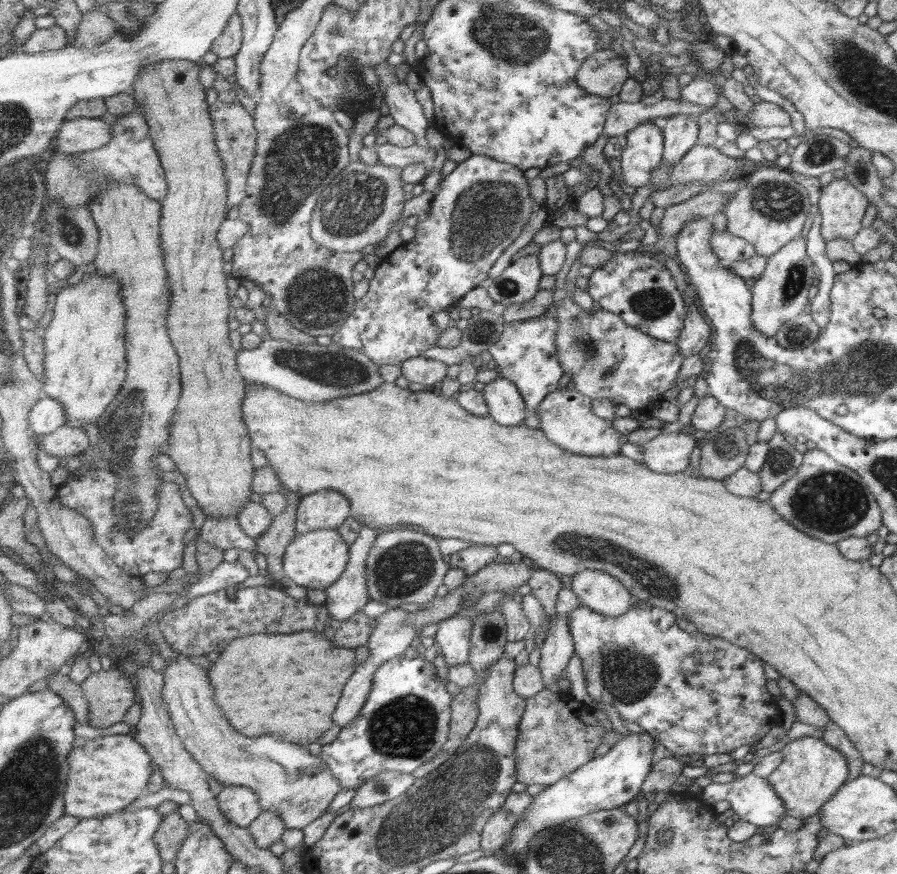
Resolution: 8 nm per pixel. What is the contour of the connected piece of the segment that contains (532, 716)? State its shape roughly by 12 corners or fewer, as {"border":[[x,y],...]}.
{"border":[[545,689],[527,699],[519,782],[552,786],[595,760],[597,708]]}

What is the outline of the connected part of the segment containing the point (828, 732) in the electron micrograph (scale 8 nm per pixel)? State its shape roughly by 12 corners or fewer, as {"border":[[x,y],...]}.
{"border":[[829,721],[820,738],[840,751],[850,769],[848,780],[861,774],[864,762],[853,742]]}

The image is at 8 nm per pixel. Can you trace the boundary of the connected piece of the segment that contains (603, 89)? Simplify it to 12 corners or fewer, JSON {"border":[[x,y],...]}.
{"border":[[596,51],[577,79],[593,96],[610,98],[628,82],[628,59]]}

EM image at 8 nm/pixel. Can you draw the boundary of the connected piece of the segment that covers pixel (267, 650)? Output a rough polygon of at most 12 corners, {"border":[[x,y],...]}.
{"border":[[313,630],[238,638],[210,674],[232,726],[318,742],[358,664]]}

